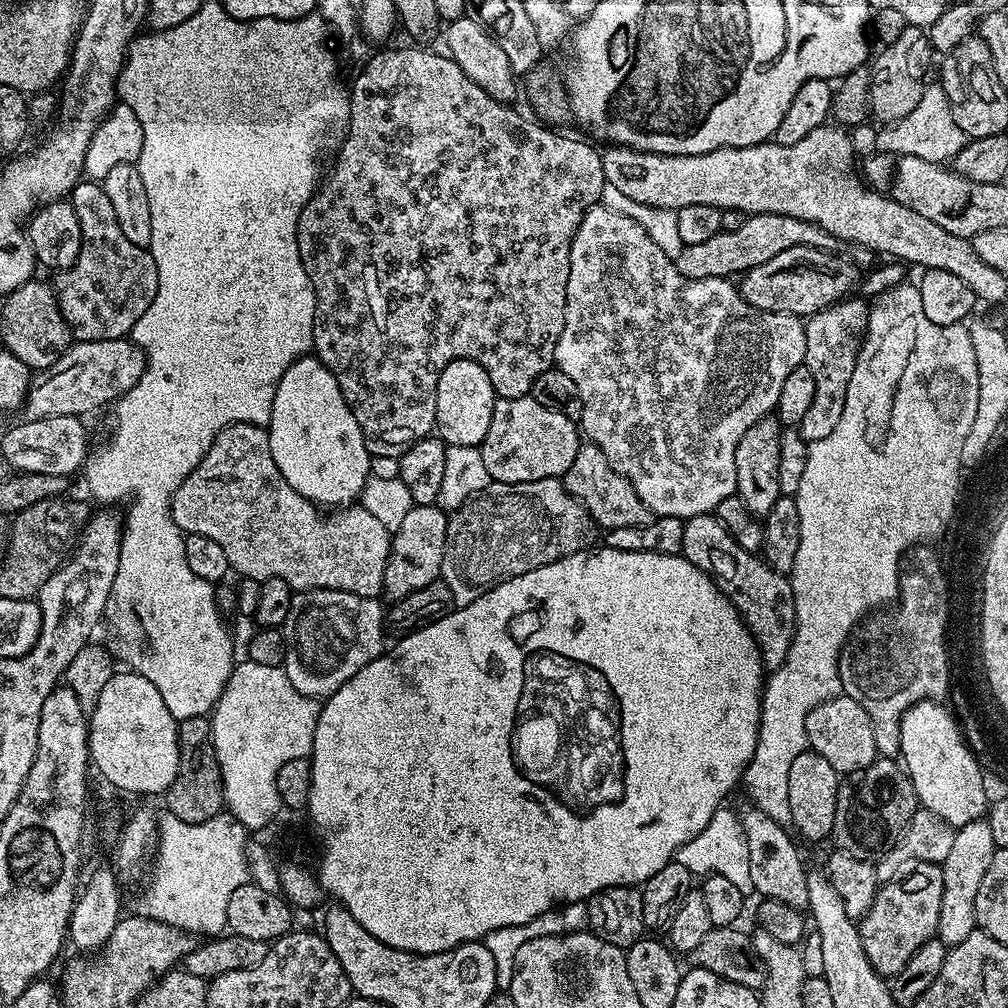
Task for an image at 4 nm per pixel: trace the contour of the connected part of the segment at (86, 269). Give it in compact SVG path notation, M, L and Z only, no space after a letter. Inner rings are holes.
M81 179L80 183L72 187L70 202L74 206L74 214L78 214L82 246L74 266L55 273L55 295L61 313L77 341L123 340L131 333L134 322L146 314L150 302L154 302L154 294L158 290L158 266L148 248L134 246L134 242L122 234L122 226L118 226L118 217L114 215L114 206L106 195L103 183Z

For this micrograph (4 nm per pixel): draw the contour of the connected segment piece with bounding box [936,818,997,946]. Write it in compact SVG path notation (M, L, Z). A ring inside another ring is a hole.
M981 818L956 829L950 854L946 854L940 865L942 906L938 914L936 936L943 944L951 946L963 942L969 934L977 931L974 902L978 898L978 886L982 886L982 878L986 878L986 870L990 870L990 858L994 858L996 849L994 838L990 838L987 819Z

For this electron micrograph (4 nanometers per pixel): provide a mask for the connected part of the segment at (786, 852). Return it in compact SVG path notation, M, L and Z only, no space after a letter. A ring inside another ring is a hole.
M755 806L739 817L750 850L750 882L753 889L765 900L786 902L786 906L804 910L808 908L808 872L804 860L792 841L793 833L772 818L766 818ZM792 835L792 836L791 836Z

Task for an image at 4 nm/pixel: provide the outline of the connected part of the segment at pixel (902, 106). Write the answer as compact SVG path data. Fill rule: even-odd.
M909 25L896 42L887 45L872 64L871 102L869 111L875 121L889 124L896 123L910 114L921 101L926 82L922 74L926 73L934 57L932 41L925 29Z

